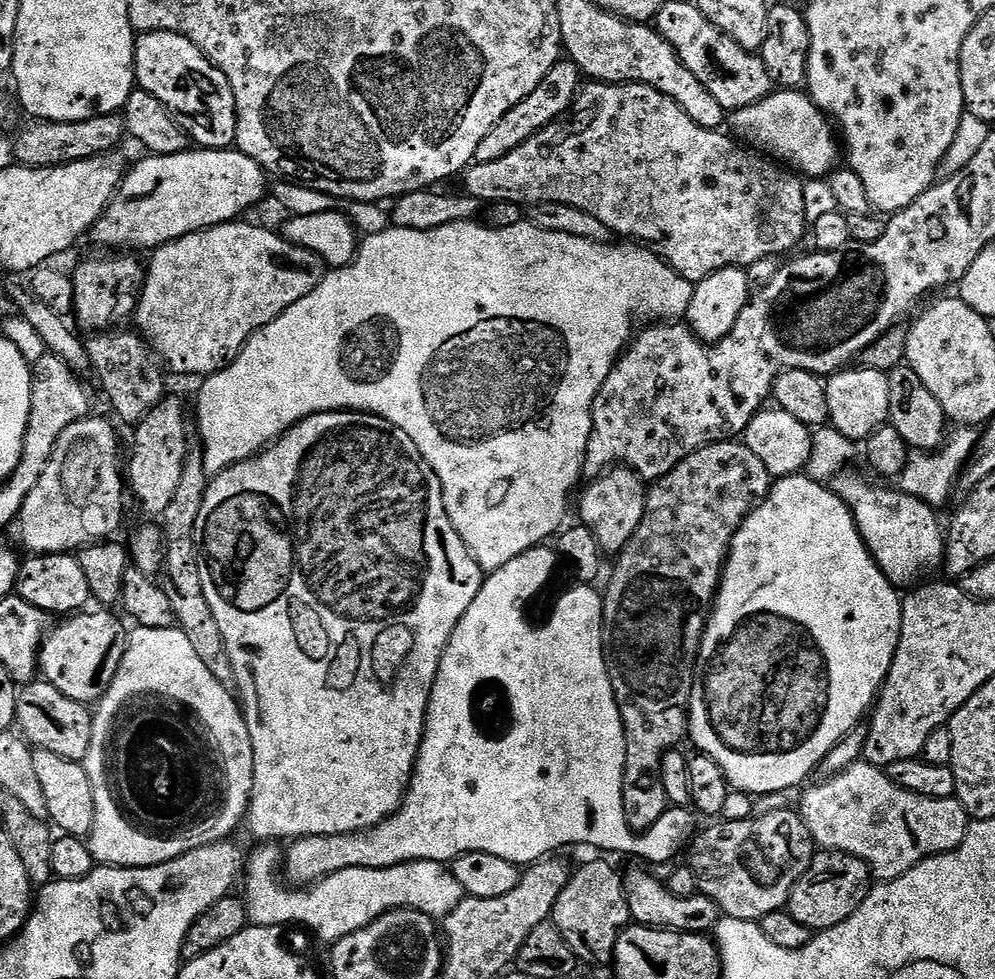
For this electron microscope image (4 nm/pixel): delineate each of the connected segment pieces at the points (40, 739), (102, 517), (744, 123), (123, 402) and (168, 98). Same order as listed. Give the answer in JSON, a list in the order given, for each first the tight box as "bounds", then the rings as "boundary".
[{"bounds":[16,678,92,762],"boundary":[[[43,678],[23,685],[16,698],[16,724],[24,739],[33,749],[50,750],[50,754],[58,754],[67,760],[82,762],[86,758],[92,741],[92,718],[89,705],[66,698],[62,690]]]},{"bounds":[15,414,126,556],"boundary":[[[89,414],[62,430],[54,454],[50,454],[50,462],[46,462],[46,470],[38,478],[38,486],[30,490],[22,506],[15,531],[20,531],[20,540],[29,553],[41,556],[54,552],[72,554],[89,544],[99,544],[115,537],[124,520],[124,490],[126,494],[126,464],[123,459],[120,461],[120,436],[110,421]]]},{"bounds":[730,90,842,178],"boundary":[[[800,90],[773,91],[771,96],[762,98],[762,102],[731,113],[730,128],[731,124],[731,135],[741,144],[759,150],[781,165],[791,166],[808,178],[827,177],[837,167],[836,159],[842,156],[833,121],[825,116],[811,96]]]},{"bounds":[87,330,166,426],"boundary":[[[109,330],[93,335],[87,341],[88,362],[91,371],[93,373],[96,371],[96,376],[100,379],[113,410],[129,426],[135,426],[141,424],[146,414],[150,414],[150,410],[154,410],[154,406],[158,406],[166,398],[164,392],[166,372],[143,336],[135,331],[132,331],[133,333],[120,331],[124,330]]]},{"bounds":[136,32,236,149],"boundary":[[[146,32],[137,35],[136,38],[136,83],[139,87],[147,90],[150,94],[154,94],[154,98],[158,98],[158,102],[162,102],[162,106],[168,108],[168,113],[172,115],[180,123],[180,127],[188,133],[189,137],[199,147],[202,148],[226,148],[231,149],[236,143],[236,103],[234,102],[234,90],[230,86],[230,82],[226,82],[226,74],[222,74],[222,70],[214,67],[207,58],[202,54],[202,50],[198,50],[198,46],[194,46],[194,42],[190,42],[190,38],[186,38],[177,32]]]}]

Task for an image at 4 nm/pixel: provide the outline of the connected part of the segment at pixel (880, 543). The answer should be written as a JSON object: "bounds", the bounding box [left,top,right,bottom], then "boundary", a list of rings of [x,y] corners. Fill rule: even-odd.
{"bounds":[830,470,946,590],"boundary":[[[841,470],[830,482],[830,487],[836,493],[837,498],[851,510],[856,519],[856,529],[860,531],[860,537],[864,545],[868,547],[876,565],[882,570],[884,577],[892,583],[897,590],[911,590],[921,582],[927,581],[931,572],[940,572],[944,563],[944,541],[946,539],[945,529],[940,528],[940,520],[937,509],[930,507],[926,502],[914,498],[910,494],[899,490],[891,492],[888,488],[875,488],[867,484],[862,477],[852,470]]]}

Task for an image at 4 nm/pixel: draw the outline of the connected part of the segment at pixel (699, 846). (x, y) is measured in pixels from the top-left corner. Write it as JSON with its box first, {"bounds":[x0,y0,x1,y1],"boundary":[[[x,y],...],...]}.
{"bounds":[687,810,818,922],"boundary":[[[796,810],[764,812],[757,820],[727,820],[713,823],[716,824],[713,828],[708,828],[705,832],[703,829],[691,841],[687,863],[696,879],[699,895],[713,900],[727,919],[759,922],[766,918],[766,914],[774,914],[787,905],[798,878],[806,874],[812,857],[816,855],[818,845]]]}

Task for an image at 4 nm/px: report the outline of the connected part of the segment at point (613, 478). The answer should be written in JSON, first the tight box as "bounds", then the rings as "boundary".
{"bounds":[579,466,646,554],"boundary":[[[617,466],[597,476],[584,492],[580,500],[579,523],[585,524],[598,538],[600,549],[605,554],[619,554],[630,542],[634,530],[638,530],[638,522],[642,522],[642,514],[646,506],[646,484],[637,472],[630,468]]]}

